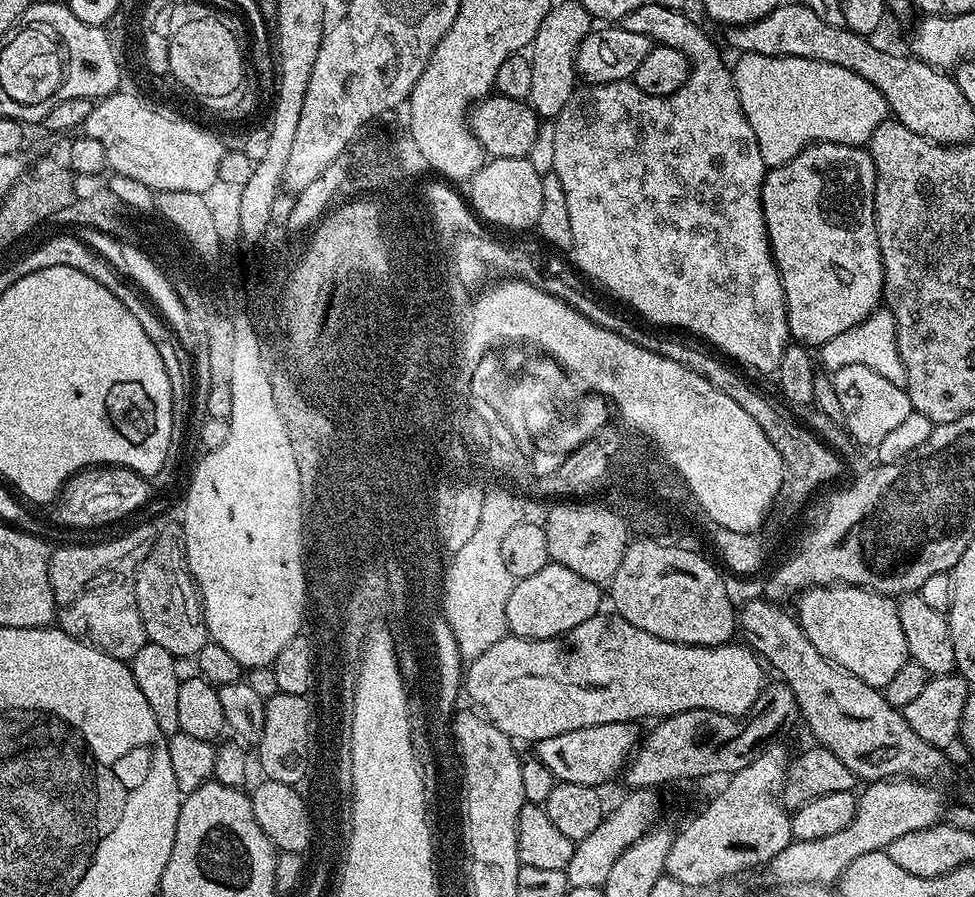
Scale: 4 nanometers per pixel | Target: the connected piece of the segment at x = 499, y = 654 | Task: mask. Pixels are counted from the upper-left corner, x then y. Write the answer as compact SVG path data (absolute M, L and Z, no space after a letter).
M604 615L592 616L582 626L574 626L574 630L549 640L504 636L486 654L478 654L467 665L462 676L463 691L468 691L469 698L477 704L473 705L513 741L535 742L554 738L554 734L566 734L566 730L614 722L635 723L646 718L661 720L690 709L709 709L723 716L742 718L766 687L763 663L745 645L734 646L729 642L718 647L696 647L671 643L640 630L618 615Z

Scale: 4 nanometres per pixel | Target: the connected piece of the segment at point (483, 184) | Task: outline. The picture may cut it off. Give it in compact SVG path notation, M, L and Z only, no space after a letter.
M493 156L485 159L482 167L473 174L467 188L470 207L485 225L497 224L512 232L535 229L538 214L542 214L542 175L534 170L528 158Z

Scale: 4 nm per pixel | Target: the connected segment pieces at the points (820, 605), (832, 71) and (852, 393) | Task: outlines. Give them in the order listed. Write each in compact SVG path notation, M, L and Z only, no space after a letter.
M834 584L823 588L805 588L803 592L799 593L797 600L800 601L797 602L796 608L794 607L794 615L800 621L800 628L806 634L806 638L810 638L810 642L814 646L814 650L818 650L818 654L826 657L831 664L836 664L843 672L849 672L854 678L862 678L862 682L874 686L877 690L883 690L886 682L890 682L890 678L894 678L894 674L898 674L898 670L902 670L902 666L909 663L906 634L902 630L902 622L898 618L896 609L897 601L893 597L884 596L880 592L871 592L868 588L855 588L853 584Z
M741 52L735 57L736 64L731 65L732 81L738 90L738 102L742 102L742 114L746 114L746 122L750 122L750 130L754 130L754 138L758 138L758 150L762 150L762 158L768 168L777 168L790 158L794 158L803 148L808 148L811 144L821 144L822 142L834 142L835 144L854 144L857 146L867 145L868 139L878 130L882 121L889 119L890 113L886 98L866 78L854 74L837 64L822 62L821 60L811 60L810 58L794 58L793 56L767 56L757 52Z
M845 366L833 371L830 377L845 415L843 427L857 445L880 444L882 438L886 438L886 434L890 434L890 430L895 430L906 419L906 414L913 411L907 391L882 377L877 371L870 370L869 366Z

